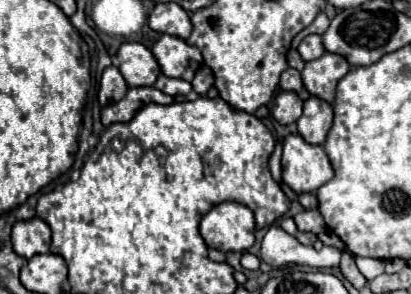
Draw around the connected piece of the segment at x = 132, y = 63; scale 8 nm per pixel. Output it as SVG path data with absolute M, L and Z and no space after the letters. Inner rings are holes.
M123 43L117 51L119 71L129 87L153 85L161 73L153 53L141 43Z

